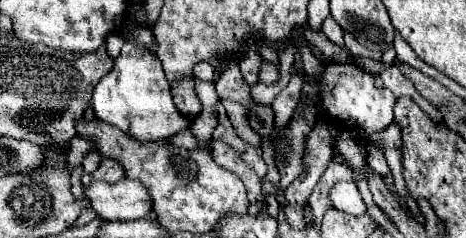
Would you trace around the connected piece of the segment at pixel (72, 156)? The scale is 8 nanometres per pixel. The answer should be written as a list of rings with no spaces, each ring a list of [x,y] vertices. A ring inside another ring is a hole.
[[[76,135],[76,137],[72,139],[72,143],[70,143],[70,147],[68,147],[66,153],[64,153],[68,173],[72,173],[76,167],[80,167],[84,155],[90,153],[90,151],[98,151],[96,143],[94,143],[92,139],[86,139],[86,137],[78,137],[78,135]]]

